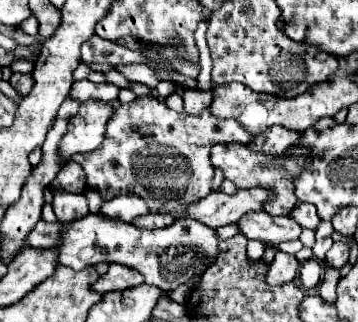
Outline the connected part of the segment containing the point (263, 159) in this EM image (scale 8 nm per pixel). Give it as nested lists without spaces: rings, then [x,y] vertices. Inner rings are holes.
[[[214,145],[212,153],[210,153],[212,167],[220,169],[236,185],[236,189],[260,187],[260,189],[272,191],[274,195],[272,195],[272,199],[268,199],[264,203],[264,211],[274,217],[290,215],[290,211],[298,205],[298,197],[294,195],[294,181],[302,175],[308,157],[310,157],[310,147],[302,147],[302,145],[290,147],[278,155],[252,151],[252,149],[248,149],[248,145]],[[276,159],[286,159],[286,161],[282,165],[278,165],[278,163],[274,163]]]

